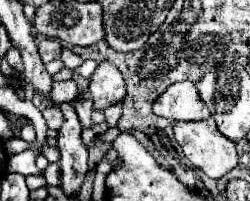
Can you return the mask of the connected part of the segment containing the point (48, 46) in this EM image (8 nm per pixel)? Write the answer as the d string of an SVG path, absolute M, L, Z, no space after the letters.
M40 40L38 42L38 52L40 52L40 58L44 64L56 60L60 56L60 44L56 40Z

